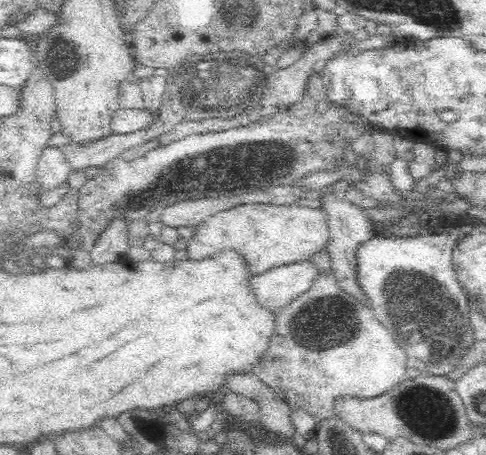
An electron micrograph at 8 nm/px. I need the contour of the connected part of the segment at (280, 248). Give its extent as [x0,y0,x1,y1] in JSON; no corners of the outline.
[184,203,329,274]

